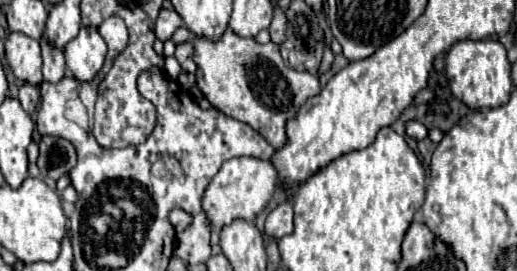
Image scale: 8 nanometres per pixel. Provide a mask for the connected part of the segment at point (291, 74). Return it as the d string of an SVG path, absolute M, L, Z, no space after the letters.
M227 27L217 41L193 35L191 43L193 61L197 65L195 83L207 101L221 113L251 125L275 149L281 149L287 143L287 121L297 115L309 97L321 91L319 77L287 67L281 59L279 45L273 41L261 45L253 37L239 37L231 27Z

